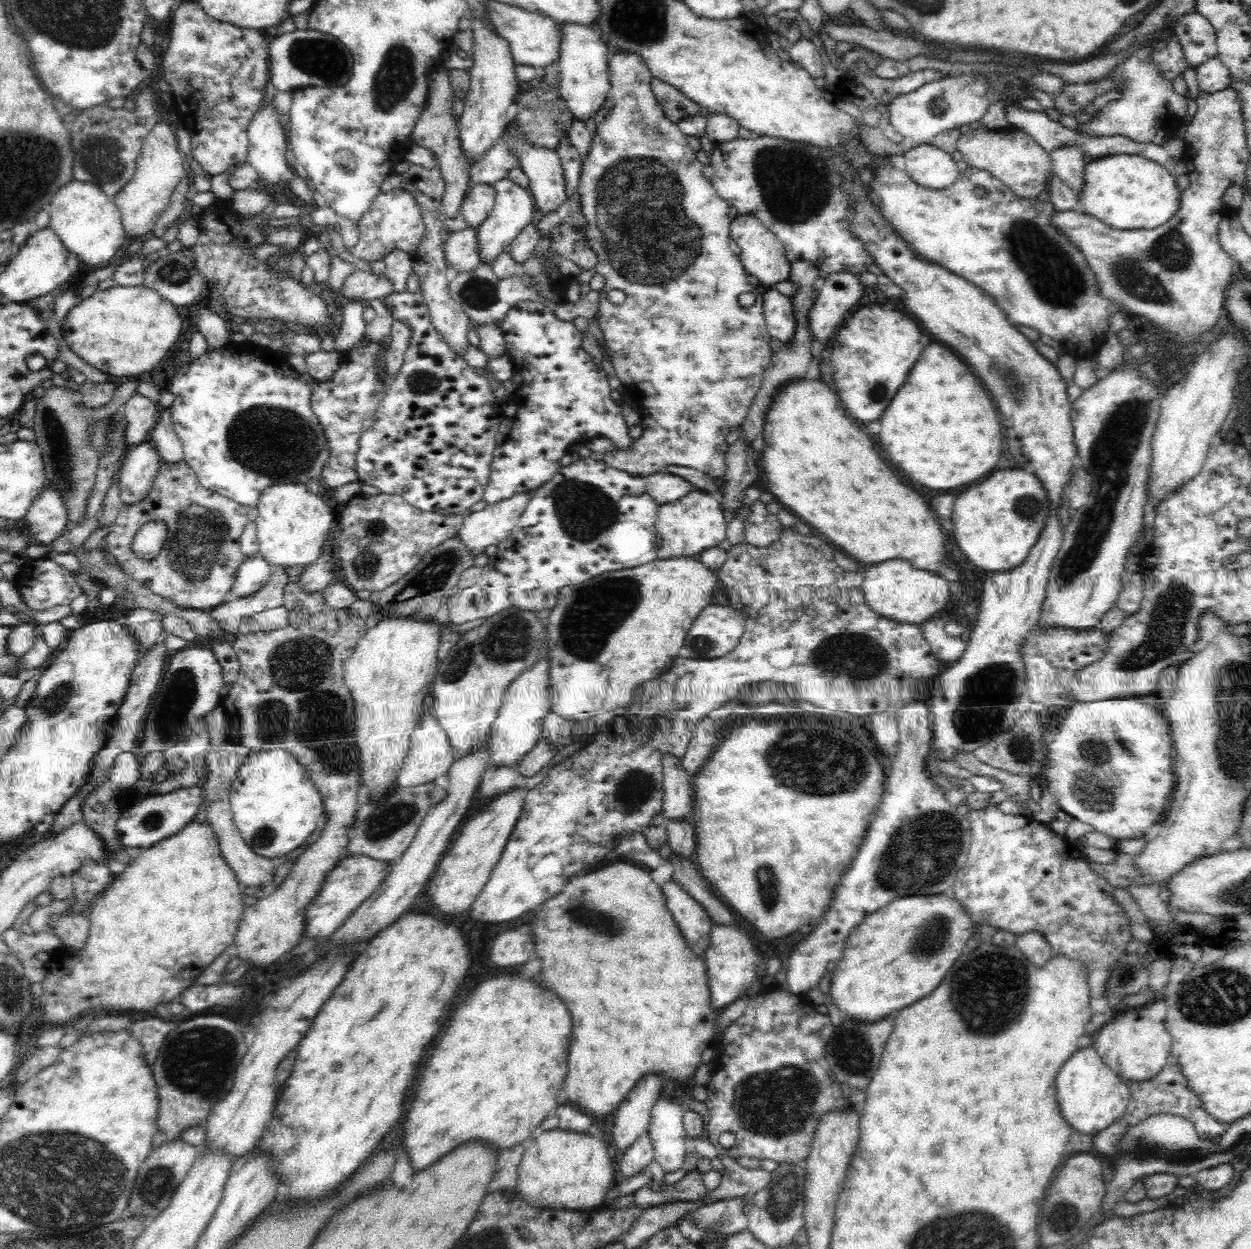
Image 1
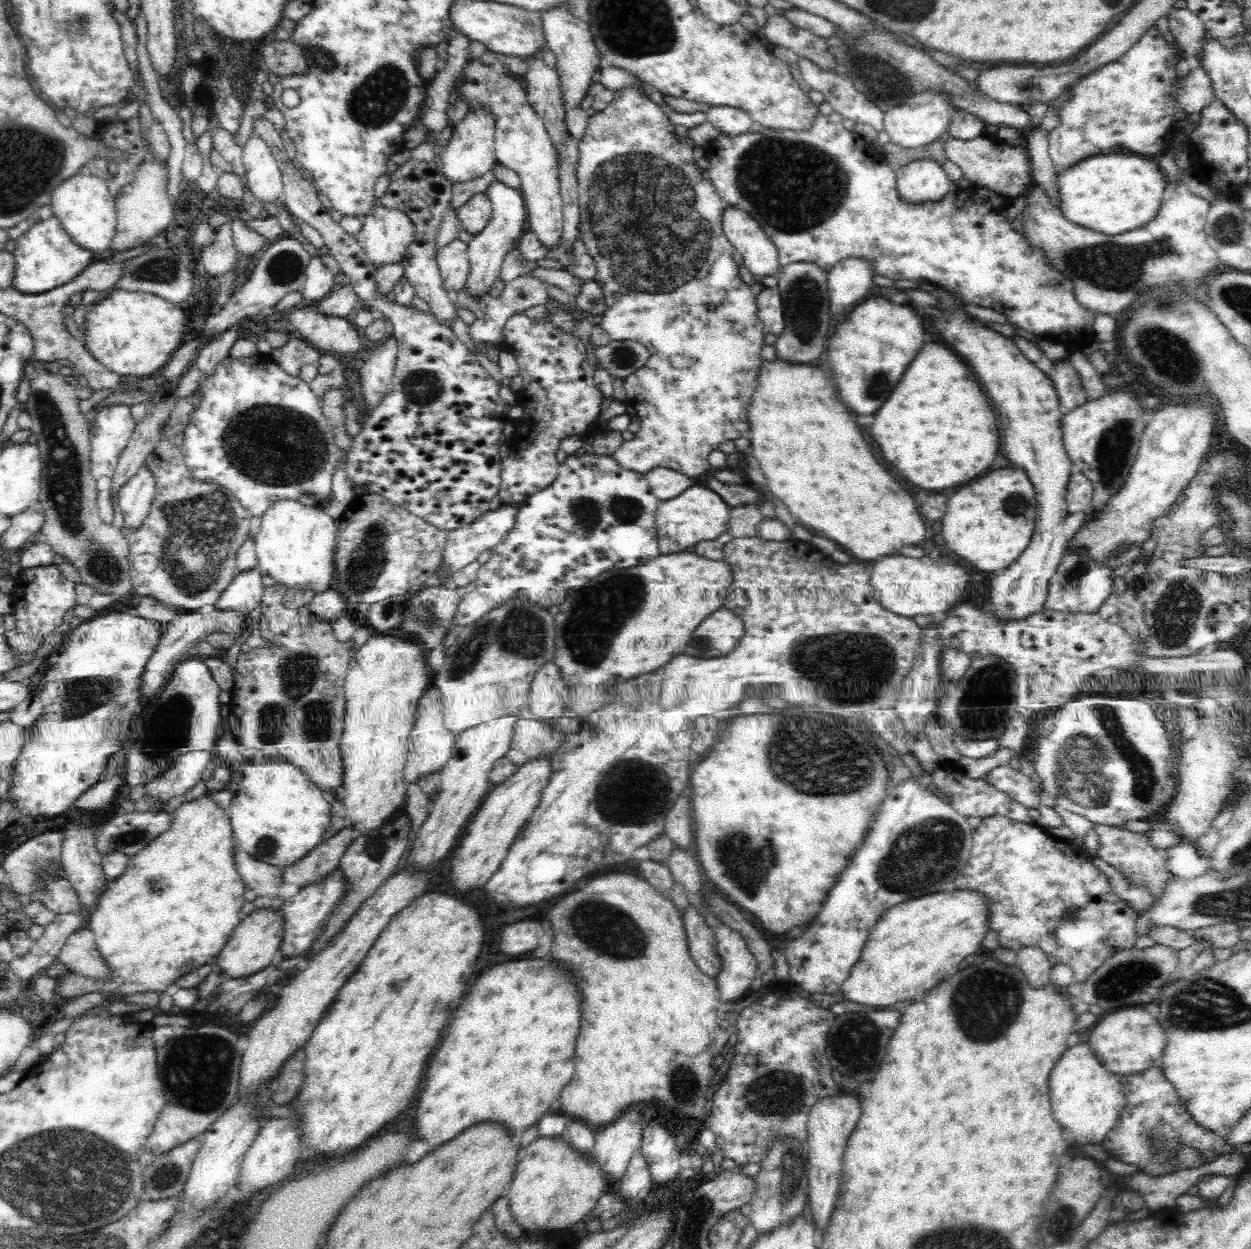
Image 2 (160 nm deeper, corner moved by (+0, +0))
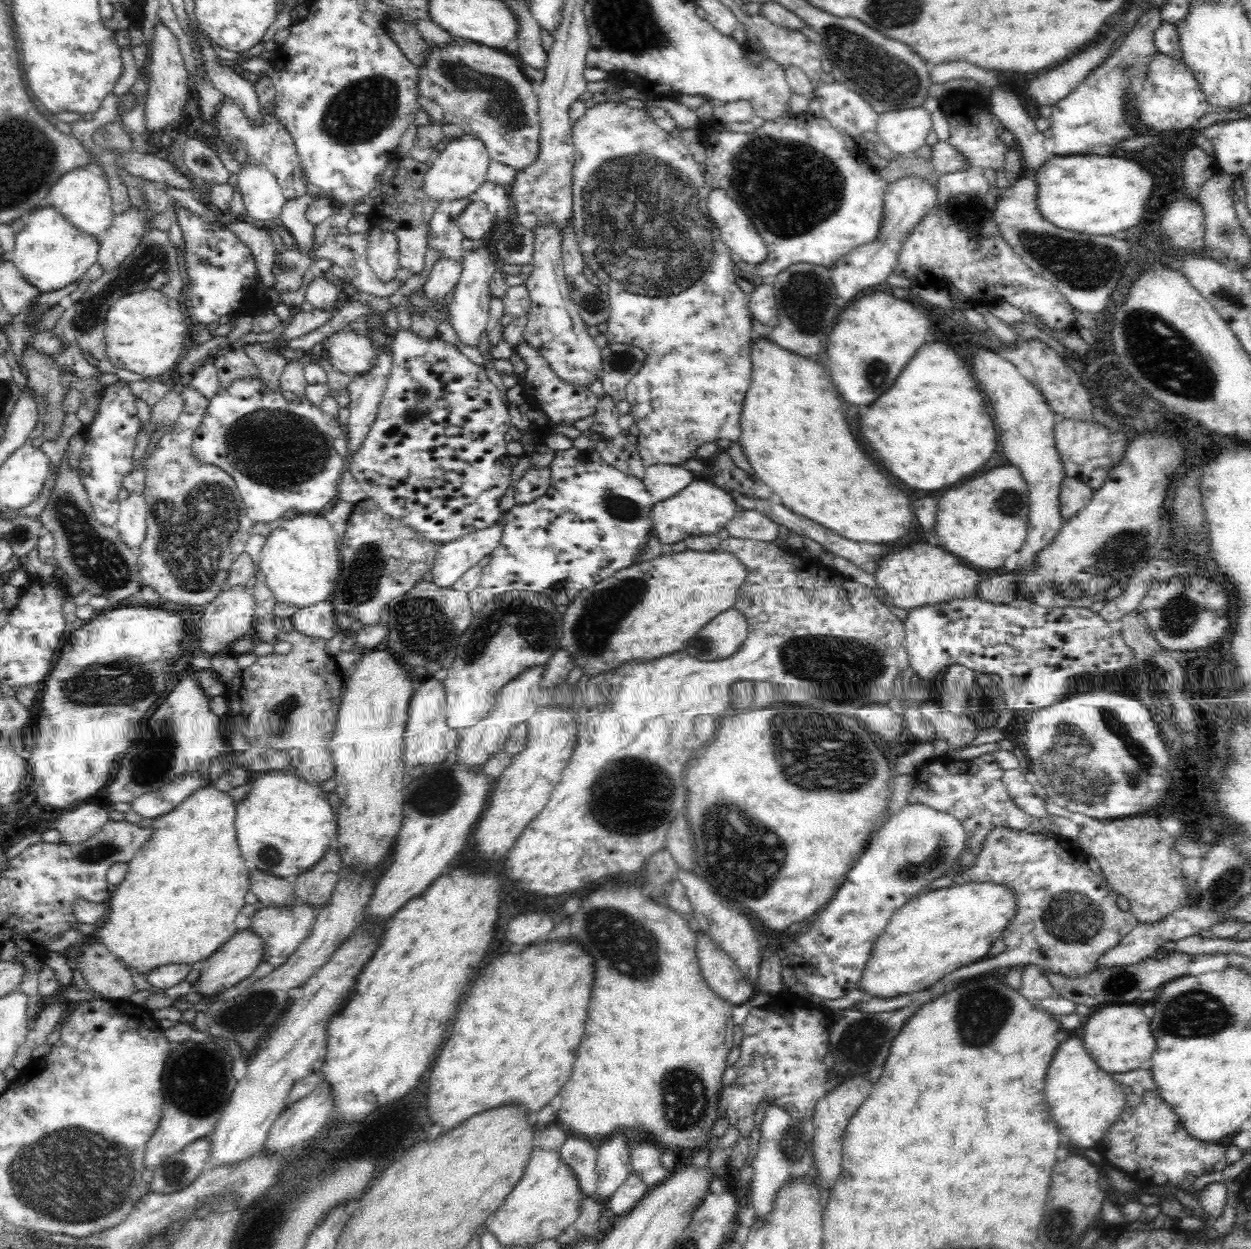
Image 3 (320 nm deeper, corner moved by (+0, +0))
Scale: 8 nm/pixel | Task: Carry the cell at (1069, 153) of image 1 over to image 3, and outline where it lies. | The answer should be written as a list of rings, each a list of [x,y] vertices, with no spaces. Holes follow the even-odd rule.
[[[1148,8],[1144,14],[1140,15],[1134,23],[1132,30],[1126,35],[1123,43],[1107,59],[1103,60],[1068,96],[1059,100],[1051,107],[1050,123],[1051,128],[1048,135],[1054,141],[1054,154],[1056,155],[1088,155],[1096,152],[1096,146],[1114,146],[1129,139],[1136,134],[1136,128],[1126,119],[1125,94],[1135,92],[1145,79],[1145,68],[1151,56],[1158,51],[1153,41],[1153,34],[1162,22],[1161,10],[1159,8]]]

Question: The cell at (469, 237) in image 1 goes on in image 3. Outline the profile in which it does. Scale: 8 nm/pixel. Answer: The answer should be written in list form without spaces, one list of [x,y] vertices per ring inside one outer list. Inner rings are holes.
[[[440,258],[422,285],[423,297],[431,302],[443,303],[459,282],[463,265],[450,259]]]

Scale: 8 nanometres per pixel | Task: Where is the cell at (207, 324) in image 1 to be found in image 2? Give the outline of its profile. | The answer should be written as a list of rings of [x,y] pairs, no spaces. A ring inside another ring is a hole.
[[[232,326],[227,331],[222,332],[220,336],[210,338],[200,348],[193,363],[198,366],[198,370],[202,375],[212,377],[215,374],[216,366],[229,356],[230,348],[240,338],[240,329],[237,327]]]

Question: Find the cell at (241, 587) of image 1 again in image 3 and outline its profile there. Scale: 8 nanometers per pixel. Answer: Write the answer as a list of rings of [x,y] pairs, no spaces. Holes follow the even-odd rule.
[[[245,585],[225,587],[211,603],[205,606],[204,613],[198,622],[198,641],[204,654],[231,654],[231,643],[243,639],[254,627],[255,600],[252,590]]]

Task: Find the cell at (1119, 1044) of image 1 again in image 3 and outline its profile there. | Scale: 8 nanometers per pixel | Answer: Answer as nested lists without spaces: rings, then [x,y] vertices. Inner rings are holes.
[[[1105,1006],[1093,1009],[1088,1014],[1082,1032],[1082,1042],[1091,1059],[1107,1073],[1123,1073],[1136,1069],[1148,1069],[1156,1042],[1150,1034],[1150,1020],[1136,1006]]]

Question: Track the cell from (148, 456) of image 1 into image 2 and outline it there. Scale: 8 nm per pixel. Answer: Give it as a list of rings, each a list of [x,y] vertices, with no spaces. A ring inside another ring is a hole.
[[[142,464],[140,470],[119,490],[119,507],[123,516],[123,526],[128,530],[138,530],[148,516],[151,500],[155,495],[155,480],[152,473]]]

